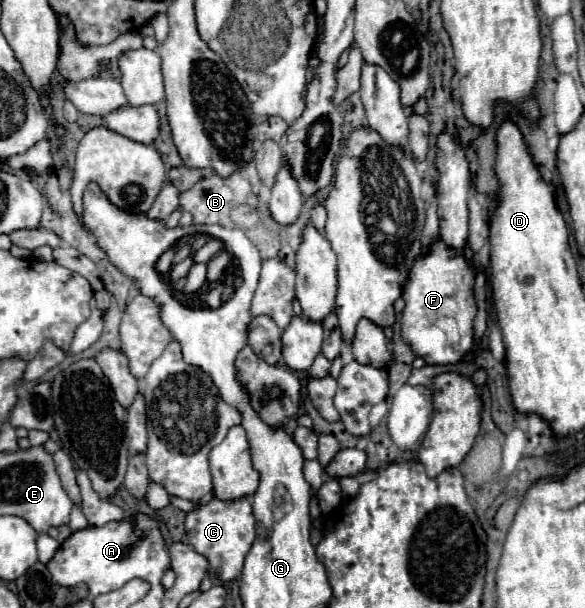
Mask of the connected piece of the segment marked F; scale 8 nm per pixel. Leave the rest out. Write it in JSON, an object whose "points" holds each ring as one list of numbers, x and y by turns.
{"points":[[442,240,434,242,430,246,430,252,426,256,418,256,410,276,406,280,404,286,404,312,402,312,402,336,404,342,408,342,414,350,416,356,424,358,426,364,456,364,460,362,472,348,472,338,474,338,474,316,476,316,476,302,474,302,474,272,468,266,468,262,464,260,462,254,454,252,452,248,448,248]]}

